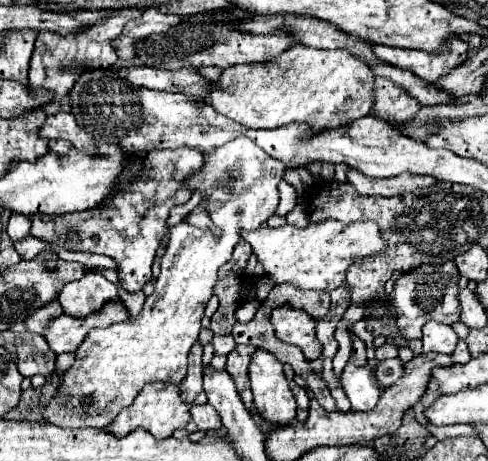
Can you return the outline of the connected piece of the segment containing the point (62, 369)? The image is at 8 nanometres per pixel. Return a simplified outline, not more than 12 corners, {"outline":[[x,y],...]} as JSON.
{"outline":[[75,353],[57,355],[60,385],[63,375],[73,364]]}

